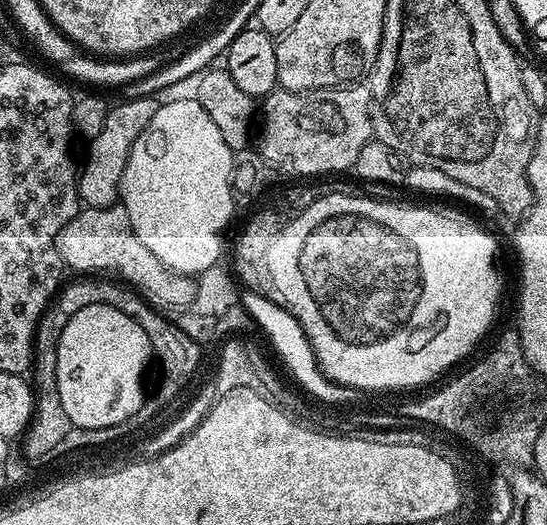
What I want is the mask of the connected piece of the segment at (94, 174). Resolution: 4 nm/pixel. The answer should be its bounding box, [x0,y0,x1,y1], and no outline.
[77,96,160,209]

